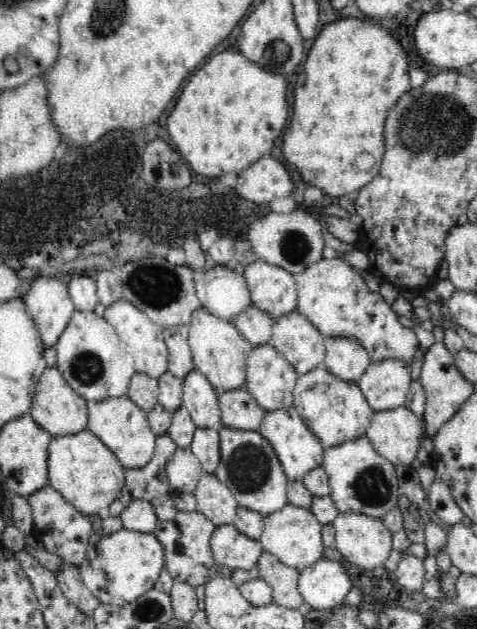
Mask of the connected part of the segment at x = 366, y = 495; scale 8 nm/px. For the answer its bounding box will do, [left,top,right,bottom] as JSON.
[321,435,401,518]

